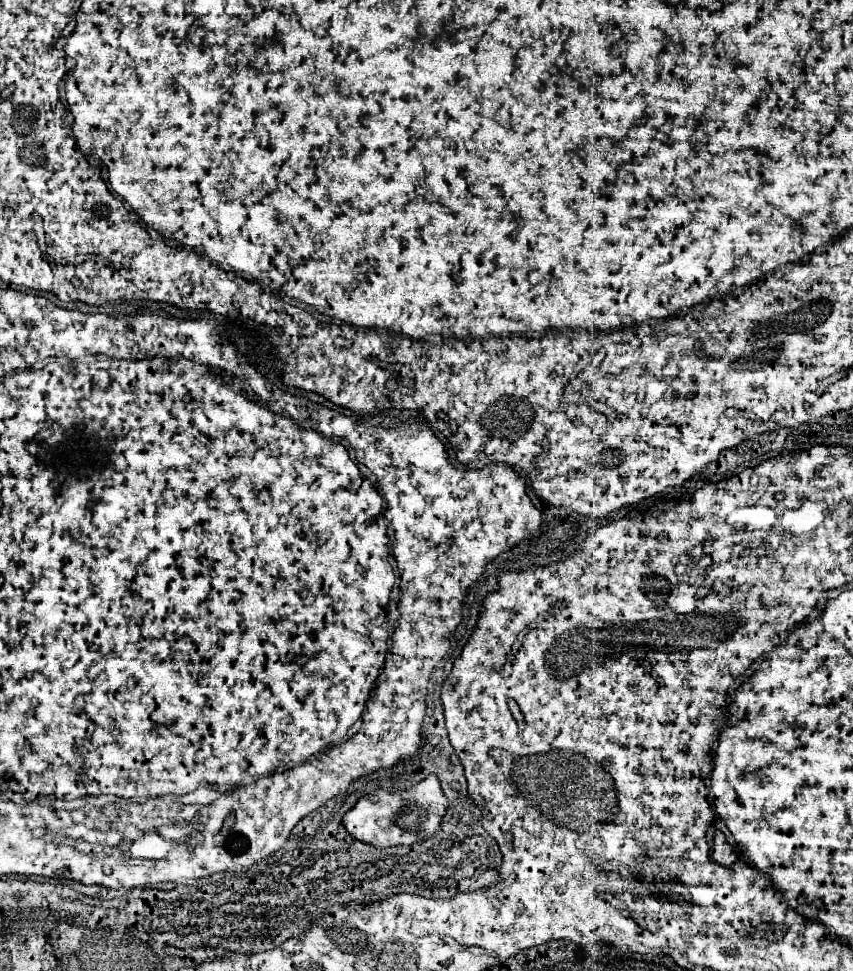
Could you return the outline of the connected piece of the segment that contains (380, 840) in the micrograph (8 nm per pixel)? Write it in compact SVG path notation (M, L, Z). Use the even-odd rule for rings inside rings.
M428 775L424 781L412 789L392 793L388 789L376 789L372 795L364 795L358 803L344 815L344 827L358 841L372 847L394 847L394 845L412 845L434 837L440 831L440 821L446 815L446 797L440 789L436 775Z

